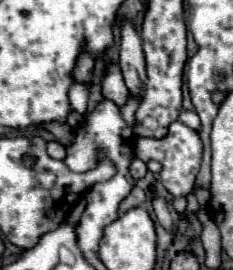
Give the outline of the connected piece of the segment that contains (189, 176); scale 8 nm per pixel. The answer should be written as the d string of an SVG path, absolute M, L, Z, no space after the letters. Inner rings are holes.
M175 120L169 126L169 132L165 138L161 140L153 140L153 138L137 138L135 142L135 154L141 160L157 160L163 164L161 170L161 184L173 194L173 196L189 196L193 192L195 186L195 178L199 172L199 164L201 164L201 156L203 156L203 144L201 138L197 136L195 130L191 130L189 126L185 126L183 122Z

